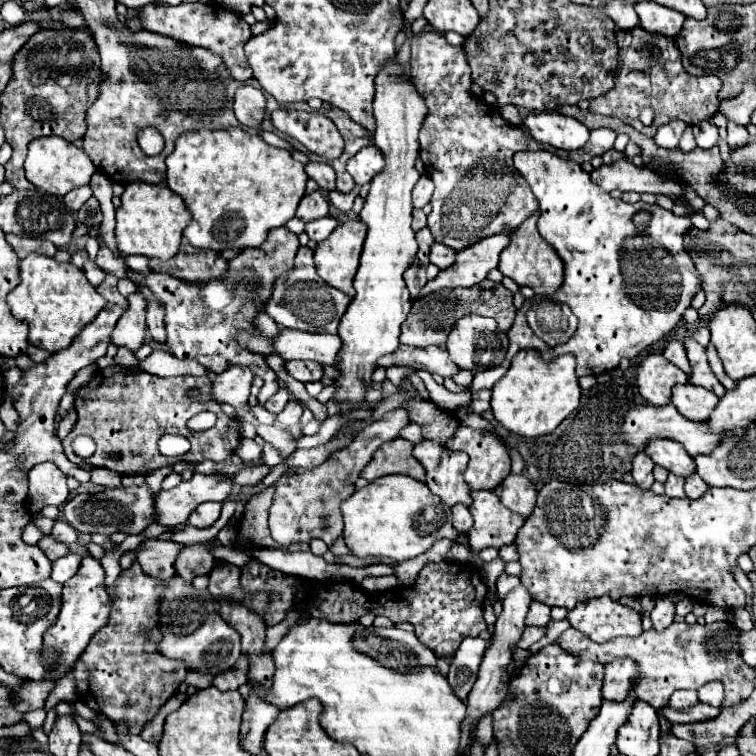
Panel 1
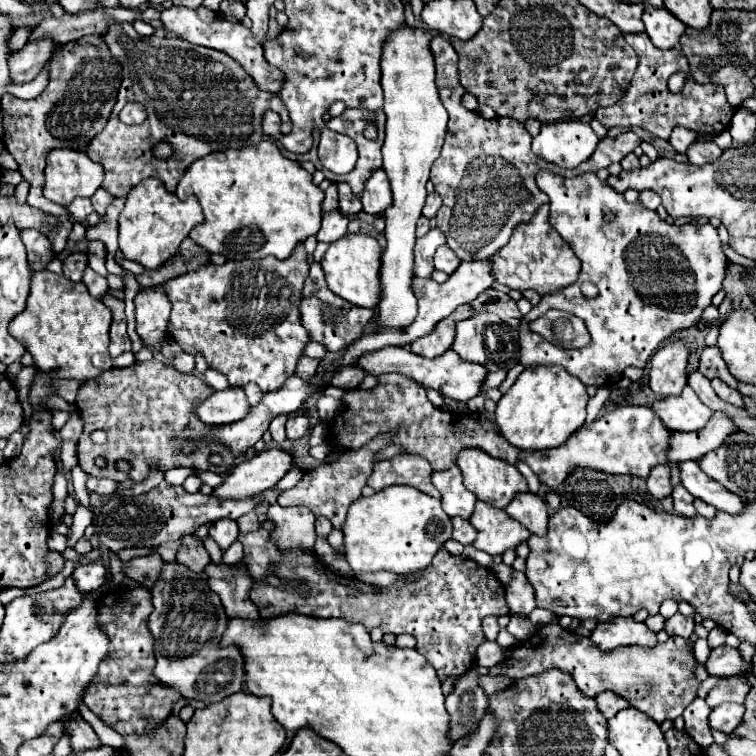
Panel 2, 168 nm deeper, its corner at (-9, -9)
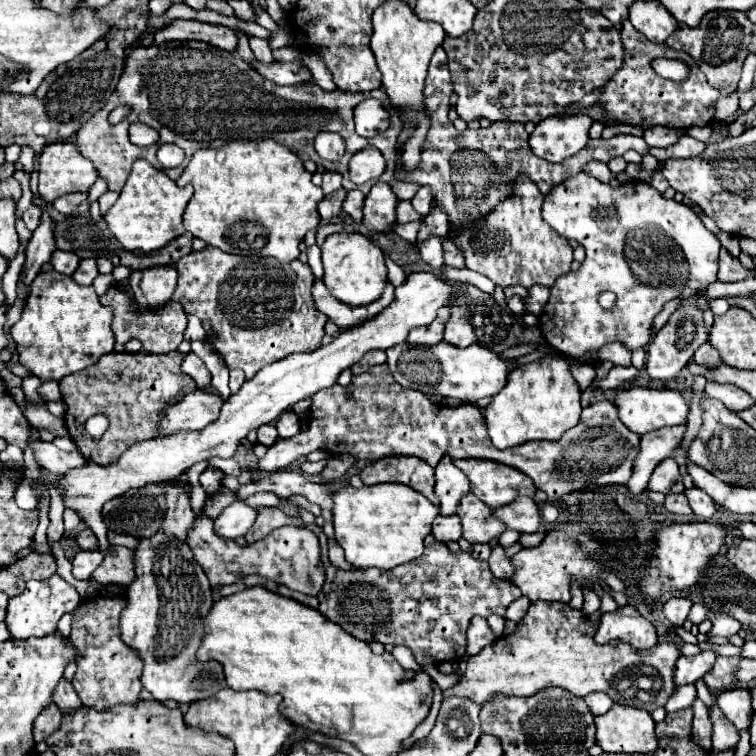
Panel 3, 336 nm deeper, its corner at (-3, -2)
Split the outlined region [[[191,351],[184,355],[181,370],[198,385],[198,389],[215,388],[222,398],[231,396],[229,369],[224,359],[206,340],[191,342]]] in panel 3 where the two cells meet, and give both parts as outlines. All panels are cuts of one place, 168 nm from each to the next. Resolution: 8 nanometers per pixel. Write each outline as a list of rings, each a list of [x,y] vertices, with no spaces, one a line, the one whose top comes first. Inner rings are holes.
[[[195,340],[191,342],[191,351],[196,354],[211,375],[211,388],[215,388],[222,398],[231,396],[229,387],[229,369],[224,363],[224,359],[206,340]]]
[[[194,352],[184,355],[181,362],[181,370],[188,374],[198,385],[198,389],[208,389],[211,387],[211,375],[204,366],[204,362]]]

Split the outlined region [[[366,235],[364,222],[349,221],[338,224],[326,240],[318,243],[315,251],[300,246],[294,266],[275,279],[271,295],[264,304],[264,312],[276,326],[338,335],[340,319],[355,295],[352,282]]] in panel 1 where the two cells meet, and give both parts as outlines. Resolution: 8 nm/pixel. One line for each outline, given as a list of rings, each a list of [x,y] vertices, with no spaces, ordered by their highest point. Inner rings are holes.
[[[360,221],[338,224],[330,236],[318,243],[314,264],[322,280],[344,294],[354,297],[352,286],[360,263],[367,225]]]
[[[301,245],[296,256],[291,270],[275,279],[271,295],[264,304],[264,312],[275,321],[276,326],[338,335],[340,319],[345,314],[352,296],[333,288],[321,279],[314,264],[314,250]]]

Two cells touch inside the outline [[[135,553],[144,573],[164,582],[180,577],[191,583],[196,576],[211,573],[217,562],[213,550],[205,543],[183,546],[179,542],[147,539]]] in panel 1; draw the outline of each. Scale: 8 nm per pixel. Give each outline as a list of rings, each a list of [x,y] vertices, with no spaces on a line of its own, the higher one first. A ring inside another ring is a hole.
[[[147,539],[136,549],[136,560],[144,573],[168,582],[178,577],[175,561],[183,548],[179,542]]]
[[[199,543],[184,546],[181,553],[179,553],[177,561],[175,561],[175,567],[178,577],[185,583],[191,583],[196,576],[204,576],[211,573],[215,562],[217,560],[213,556],[213,550],[207,544]]]

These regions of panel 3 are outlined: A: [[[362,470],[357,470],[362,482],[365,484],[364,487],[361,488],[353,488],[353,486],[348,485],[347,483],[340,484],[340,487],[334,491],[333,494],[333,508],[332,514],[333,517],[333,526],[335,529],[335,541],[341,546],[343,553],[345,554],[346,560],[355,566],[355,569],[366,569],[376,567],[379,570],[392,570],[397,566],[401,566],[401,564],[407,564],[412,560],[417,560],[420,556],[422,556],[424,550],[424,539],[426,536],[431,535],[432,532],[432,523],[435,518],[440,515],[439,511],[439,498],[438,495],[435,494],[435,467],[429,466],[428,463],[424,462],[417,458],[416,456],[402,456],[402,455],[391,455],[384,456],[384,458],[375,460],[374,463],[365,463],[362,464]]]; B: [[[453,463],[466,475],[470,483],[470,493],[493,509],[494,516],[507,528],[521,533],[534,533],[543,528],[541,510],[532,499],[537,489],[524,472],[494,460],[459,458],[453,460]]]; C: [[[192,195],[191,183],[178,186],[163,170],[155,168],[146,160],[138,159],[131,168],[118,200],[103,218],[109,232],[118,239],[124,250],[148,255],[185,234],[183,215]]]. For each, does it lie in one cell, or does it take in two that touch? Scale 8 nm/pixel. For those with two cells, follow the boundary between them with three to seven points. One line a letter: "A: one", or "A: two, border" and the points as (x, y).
A: two, border (365, 485), (391, 481), (403, 483), (419, 491), (438, 506)
B: two, border (531, 498), (528, 495), (520, 495), (511, 502), (504, 503), (493, 509)
C: one

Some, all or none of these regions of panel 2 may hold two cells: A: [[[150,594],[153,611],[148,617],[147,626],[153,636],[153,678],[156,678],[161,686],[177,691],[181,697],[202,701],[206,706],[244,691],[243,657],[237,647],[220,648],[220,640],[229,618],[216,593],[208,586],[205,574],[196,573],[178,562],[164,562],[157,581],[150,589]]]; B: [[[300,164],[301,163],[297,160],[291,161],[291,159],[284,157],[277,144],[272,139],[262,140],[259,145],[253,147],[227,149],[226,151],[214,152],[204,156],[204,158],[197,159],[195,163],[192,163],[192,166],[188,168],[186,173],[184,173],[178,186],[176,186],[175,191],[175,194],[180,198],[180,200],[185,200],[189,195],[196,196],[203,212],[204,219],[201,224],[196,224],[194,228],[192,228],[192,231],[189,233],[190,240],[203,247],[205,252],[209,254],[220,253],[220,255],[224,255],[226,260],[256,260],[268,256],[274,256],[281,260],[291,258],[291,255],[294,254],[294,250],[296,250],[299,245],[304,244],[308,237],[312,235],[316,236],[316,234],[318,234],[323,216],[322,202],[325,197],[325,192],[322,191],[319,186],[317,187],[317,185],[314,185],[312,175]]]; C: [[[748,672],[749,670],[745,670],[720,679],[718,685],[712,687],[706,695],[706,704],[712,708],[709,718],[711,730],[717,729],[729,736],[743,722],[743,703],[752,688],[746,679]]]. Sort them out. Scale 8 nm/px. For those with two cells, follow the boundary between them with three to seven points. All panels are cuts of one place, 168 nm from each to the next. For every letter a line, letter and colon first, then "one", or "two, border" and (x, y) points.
A: one
B: one
C: two, border (742, 704), (733, 701), (721, 702), (712, 708)

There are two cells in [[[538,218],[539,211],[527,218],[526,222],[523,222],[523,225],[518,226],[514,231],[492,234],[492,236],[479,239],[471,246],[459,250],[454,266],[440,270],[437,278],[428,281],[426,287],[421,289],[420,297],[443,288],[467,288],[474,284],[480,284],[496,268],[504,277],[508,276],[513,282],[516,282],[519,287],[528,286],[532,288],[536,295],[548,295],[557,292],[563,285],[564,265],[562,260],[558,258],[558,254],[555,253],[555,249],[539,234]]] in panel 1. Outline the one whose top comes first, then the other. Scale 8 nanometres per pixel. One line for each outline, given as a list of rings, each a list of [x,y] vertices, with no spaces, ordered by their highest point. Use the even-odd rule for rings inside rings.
[[[539,211],[512,231],[510,244],[501,251],[500,258],[498,258],[498,270],[504,277],[508,276],[513,282],[516,282],[519,287],[532,288],[536,295],[554,294],[563,285],[564,265],[558,258],[558,254],[555,253],[555,249],[539,234],[538,218]]]
[[[512,231],[492,234],[457,252],[454,266],[440,270],[439,275],[421,289],[420,297],[443,288],[467,288],[480,284],[488,274],[498,268],[501,251],[511,242]]]

